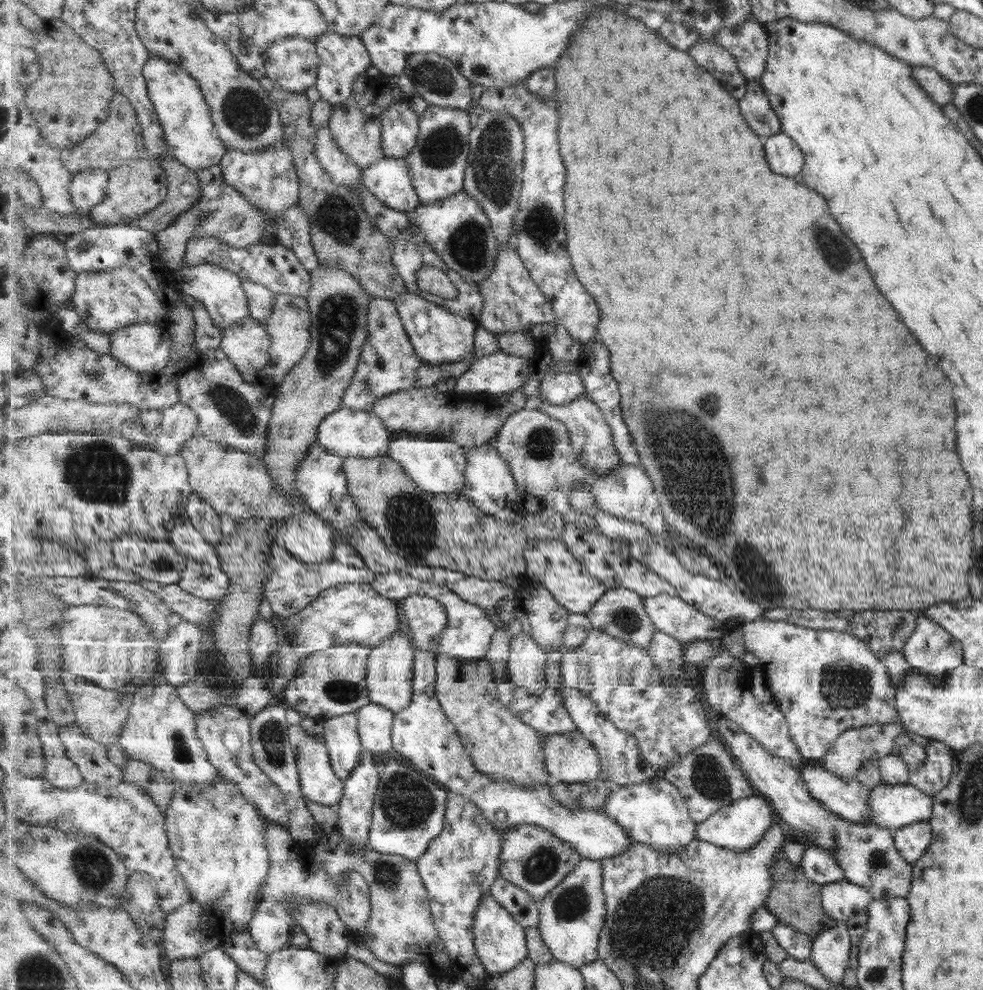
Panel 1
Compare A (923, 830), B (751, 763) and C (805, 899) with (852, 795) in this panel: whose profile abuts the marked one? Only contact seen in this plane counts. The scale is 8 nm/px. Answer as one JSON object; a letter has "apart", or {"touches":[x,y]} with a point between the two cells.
{"A":"apart","B":{"touches":[824,805]},"C":"apart"}

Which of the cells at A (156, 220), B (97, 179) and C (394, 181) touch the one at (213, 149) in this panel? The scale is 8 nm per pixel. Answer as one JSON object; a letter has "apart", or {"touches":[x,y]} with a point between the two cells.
{"A":{"touches":[182,163]},"B":"apart","C":"apart"}

